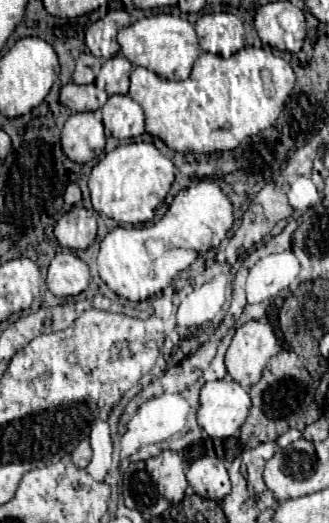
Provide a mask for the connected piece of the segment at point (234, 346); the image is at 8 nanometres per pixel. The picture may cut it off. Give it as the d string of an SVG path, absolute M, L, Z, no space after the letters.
M267 320L246 321L236 329L226 351L226 369L244 389L260 381L270 357L282 350L274 329Z

